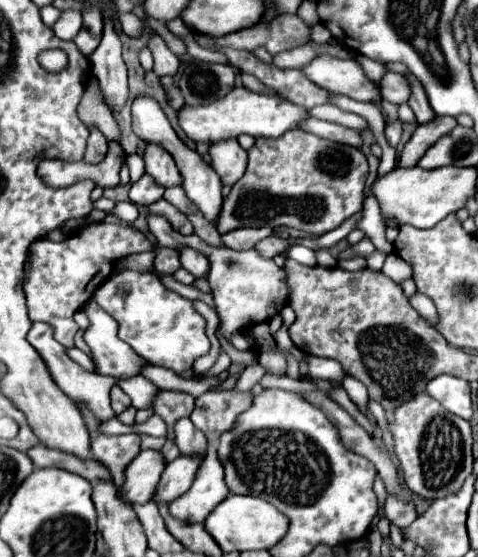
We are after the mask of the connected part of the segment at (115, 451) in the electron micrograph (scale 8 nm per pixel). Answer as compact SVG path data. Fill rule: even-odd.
M83 407L81 409L87 427L91 431L91 453L95 459L101 459L103 465L111 469L113 483L119 487L123 483L123 471L125 467L139 455L141 451L141 437L137 433L129 435L101 435L97 433L99 421Z

